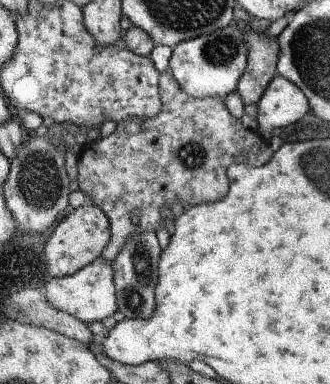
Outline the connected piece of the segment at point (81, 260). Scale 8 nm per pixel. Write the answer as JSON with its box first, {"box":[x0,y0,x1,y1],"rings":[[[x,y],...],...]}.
{"box":[45,204,111,278],"rings":[[[95,204],[75,208],[51,232],[45,245],[47,269],[53,278],[64,278],[83,270],[91,262],[101,257],[111,241],[111,220],[100,207]]]}

